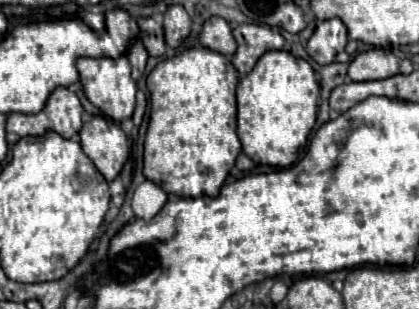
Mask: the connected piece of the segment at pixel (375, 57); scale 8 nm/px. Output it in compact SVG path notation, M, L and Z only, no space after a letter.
M373 48L354 56L348 68L348 76L354 82L366 80L384 80L398 74L398 58L384 48Z

